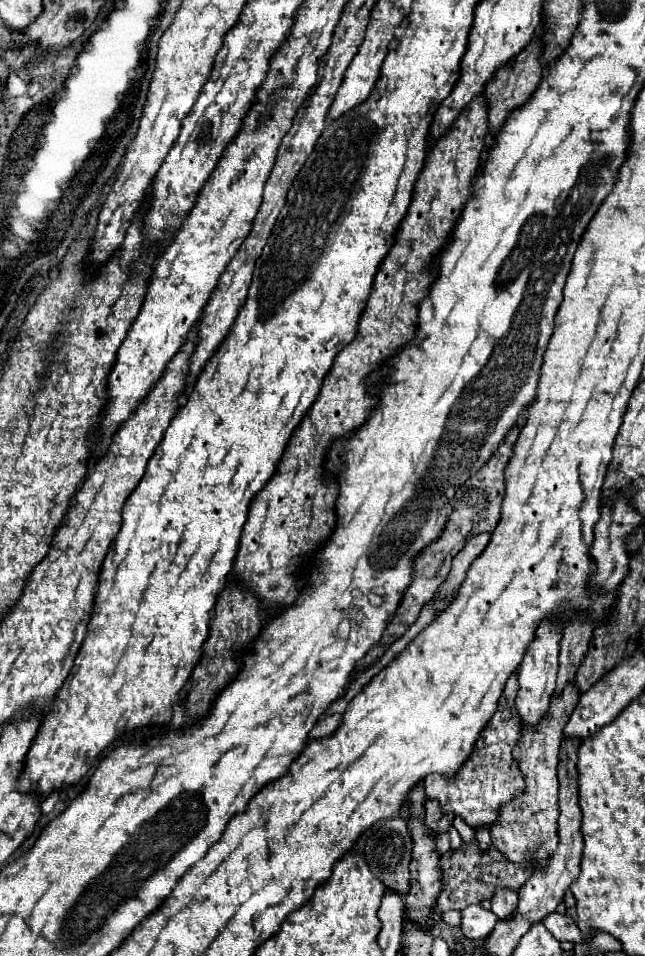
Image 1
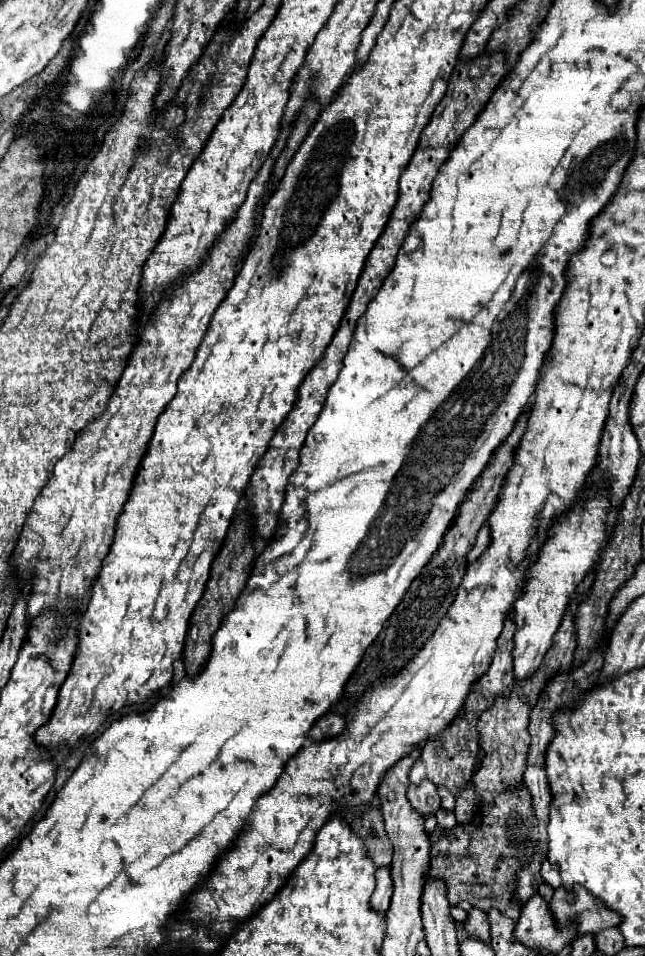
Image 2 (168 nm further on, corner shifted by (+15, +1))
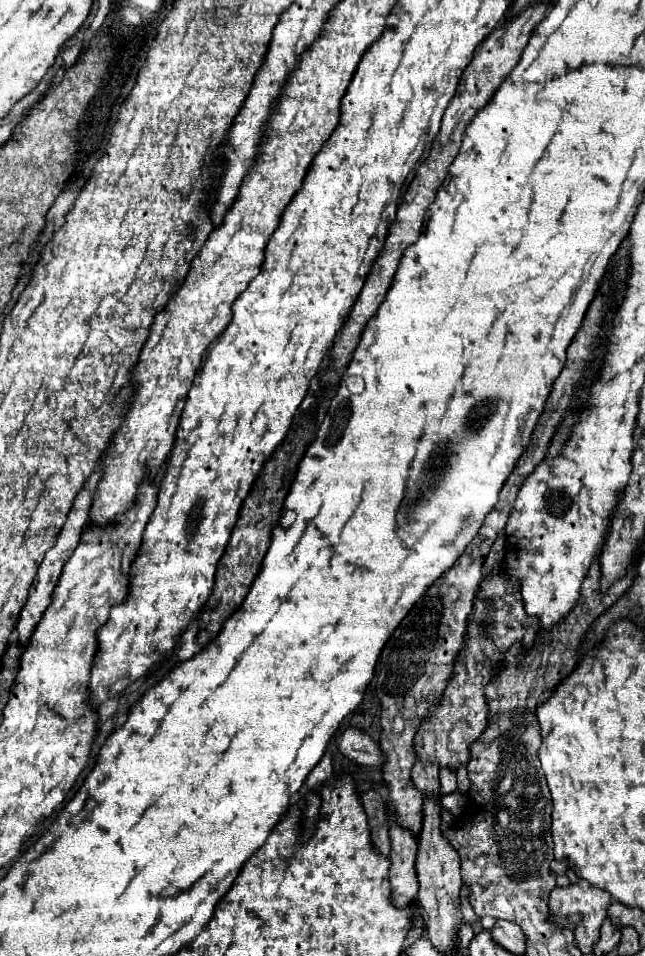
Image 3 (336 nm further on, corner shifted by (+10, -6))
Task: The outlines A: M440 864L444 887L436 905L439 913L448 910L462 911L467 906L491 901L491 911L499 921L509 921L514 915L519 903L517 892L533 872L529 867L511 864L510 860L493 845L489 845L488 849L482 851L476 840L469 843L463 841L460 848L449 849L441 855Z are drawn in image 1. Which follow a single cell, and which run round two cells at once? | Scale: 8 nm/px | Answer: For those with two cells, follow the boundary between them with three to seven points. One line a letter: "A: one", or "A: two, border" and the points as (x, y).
A: two, border (516, 893), (511, 889), (498, 888), (491, 900)

